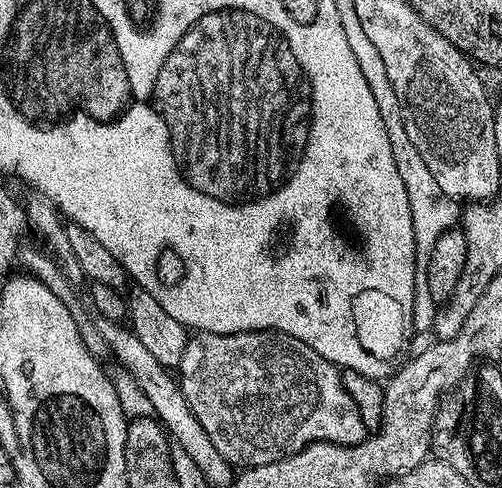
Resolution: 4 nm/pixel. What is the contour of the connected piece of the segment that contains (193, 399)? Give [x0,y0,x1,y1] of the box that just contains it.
[178,332,366,468]

